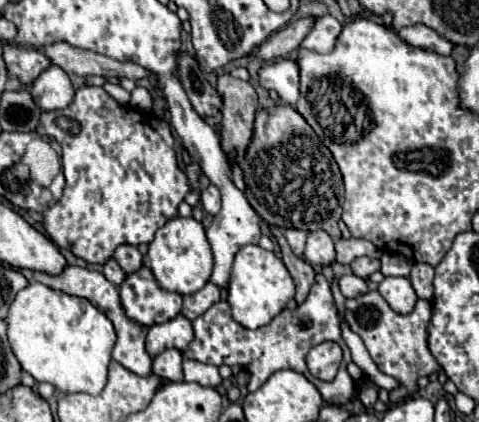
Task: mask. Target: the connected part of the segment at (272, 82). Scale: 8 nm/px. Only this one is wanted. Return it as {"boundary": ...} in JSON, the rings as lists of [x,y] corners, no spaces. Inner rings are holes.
{"boundary":[[[277,59],[271,63],[265,63],[259,71],[259,83],[265,89],[275,89],[287,105],[295,105],[299,99],[299,67],[295,61]]]}

